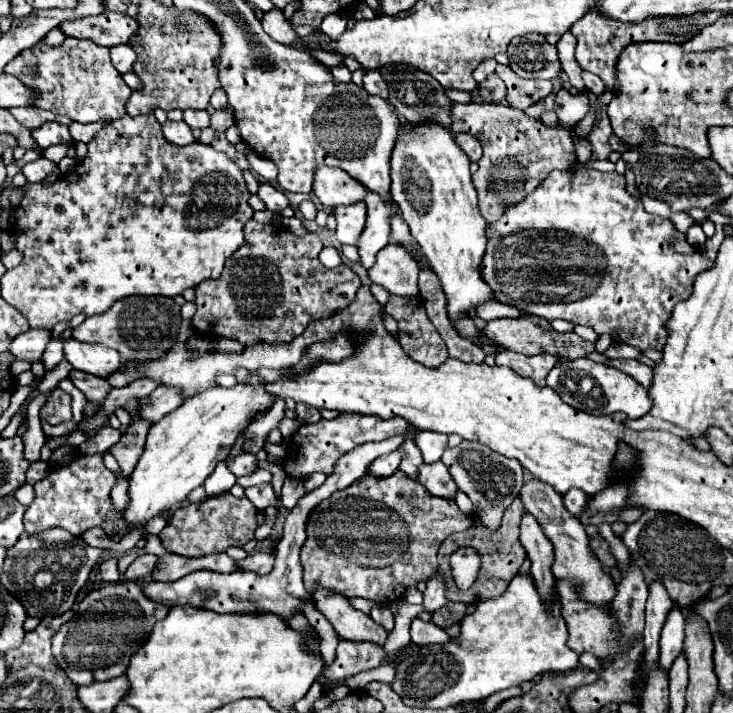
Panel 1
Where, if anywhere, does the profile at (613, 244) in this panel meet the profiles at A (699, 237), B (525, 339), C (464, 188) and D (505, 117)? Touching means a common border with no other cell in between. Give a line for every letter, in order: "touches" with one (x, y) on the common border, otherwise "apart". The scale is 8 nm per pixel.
A: touches (689, 243)
B: touches (538, 316)
C: touches (481, 260)
D: touches (545, 177)

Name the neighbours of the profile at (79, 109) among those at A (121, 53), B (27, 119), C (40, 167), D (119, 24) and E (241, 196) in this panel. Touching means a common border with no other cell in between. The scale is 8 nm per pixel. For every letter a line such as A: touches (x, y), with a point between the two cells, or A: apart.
A: touches (112, 63)
B: touches (52, 112)
C: apart
D: touches (86, 39)
E: touches (117, 118)

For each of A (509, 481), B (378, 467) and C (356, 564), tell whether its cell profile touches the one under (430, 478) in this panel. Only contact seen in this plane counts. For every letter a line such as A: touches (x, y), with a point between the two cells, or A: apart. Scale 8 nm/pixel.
A: touches (450, 474)
B: apart
C: touches (431, 493)

